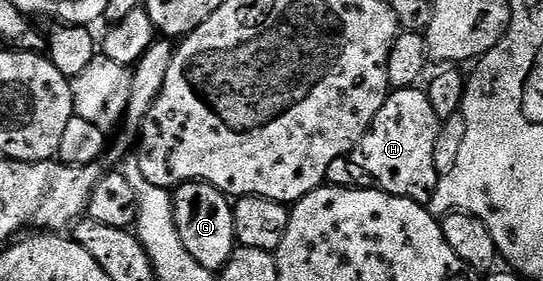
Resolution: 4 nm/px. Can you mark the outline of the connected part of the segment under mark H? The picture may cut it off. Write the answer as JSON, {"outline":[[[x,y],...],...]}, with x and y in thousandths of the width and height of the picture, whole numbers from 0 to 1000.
{"outline":[[[768,310],[722,320],[646,555],[676,623],[683,623],[689,662],[702,683],[788,722],[808,641],[801,594],[801,495],[812,463],[814,420],[801,409],[788,327],[775,320],[773,331],[772,320]]]}

